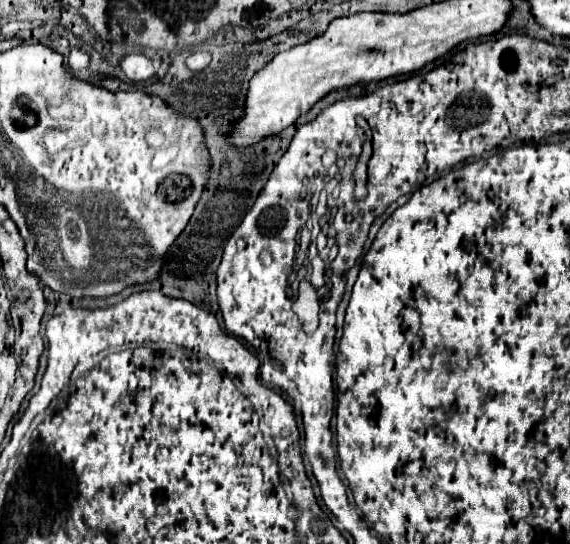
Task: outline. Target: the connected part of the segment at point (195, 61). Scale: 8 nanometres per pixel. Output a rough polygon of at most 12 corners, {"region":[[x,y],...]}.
{"region":[[193,52],[187,68],[199,72],[211,62],[209,52]]}

